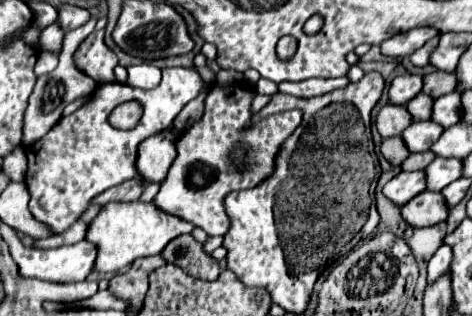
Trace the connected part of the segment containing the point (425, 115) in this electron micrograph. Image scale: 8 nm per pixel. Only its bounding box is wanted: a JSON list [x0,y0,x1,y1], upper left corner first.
[406,93,432,121]

